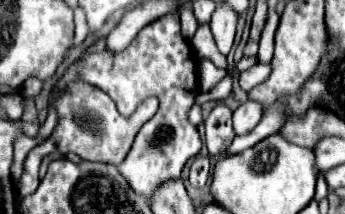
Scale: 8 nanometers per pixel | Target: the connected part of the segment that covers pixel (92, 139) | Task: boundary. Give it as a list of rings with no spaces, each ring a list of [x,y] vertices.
[[[70,84],[68,90],[56,98],[56,110],[58,110],[58,126],[54,128],[52,136],[32,149],[24,162],[22,178],[16,182],[18,196],[28,196],[32,194],[40,183],[39,167],[42,158],[52,152],[68,154],[74,152],[82,160],[90,162],[108,162],[108,164],[118,164],[122,156],[128,154],[135,136],[146,121],[150,120],[158,110],[159,101],[154,98],[146,98],[135,110],[135,112],[126,118],[116,110],[114,100],[102,92],[100,88],[94,88],[90,84]]]

